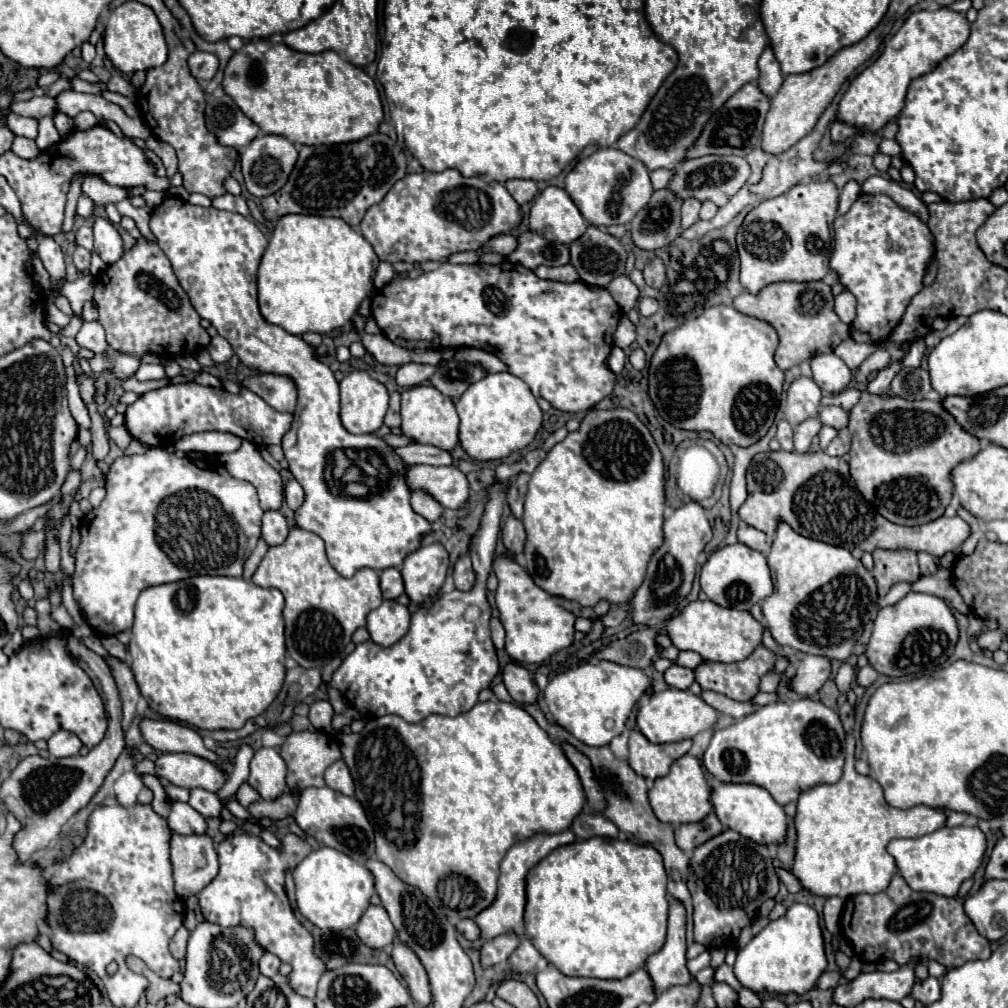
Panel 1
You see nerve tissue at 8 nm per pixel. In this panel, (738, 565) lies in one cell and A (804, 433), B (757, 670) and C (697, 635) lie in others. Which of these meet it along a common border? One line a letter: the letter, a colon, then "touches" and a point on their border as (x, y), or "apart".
A: apart
B: apart
C: touches (727, 607)

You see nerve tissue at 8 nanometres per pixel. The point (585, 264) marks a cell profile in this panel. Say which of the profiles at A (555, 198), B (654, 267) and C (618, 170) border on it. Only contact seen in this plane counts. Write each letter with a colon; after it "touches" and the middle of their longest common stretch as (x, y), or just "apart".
A: touches (579, 236)
B: apart
C: touches (595, 226)

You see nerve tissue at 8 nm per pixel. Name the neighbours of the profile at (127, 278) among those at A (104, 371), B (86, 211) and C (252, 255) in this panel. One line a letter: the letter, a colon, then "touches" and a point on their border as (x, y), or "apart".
A: touches (126, 353)
B: apart
C: touches (178, 281)

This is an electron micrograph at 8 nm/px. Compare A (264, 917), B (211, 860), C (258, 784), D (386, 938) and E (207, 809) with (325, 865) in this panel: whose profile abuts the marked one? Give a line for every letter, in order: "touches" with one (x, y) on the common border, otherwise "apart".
A: touches (302, 859)
B: apart
C: apart
D: touches (362, 915)
E: apart

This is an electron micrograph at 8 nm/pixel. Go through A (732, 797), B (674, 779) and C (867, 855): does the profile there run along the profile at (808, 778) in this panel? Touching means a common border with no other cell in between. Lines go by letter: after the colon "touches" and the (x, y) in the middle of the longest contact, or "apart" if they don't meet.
A: touches (755, 785)
B: touches (702, 764)
C: touches (838, 779)

